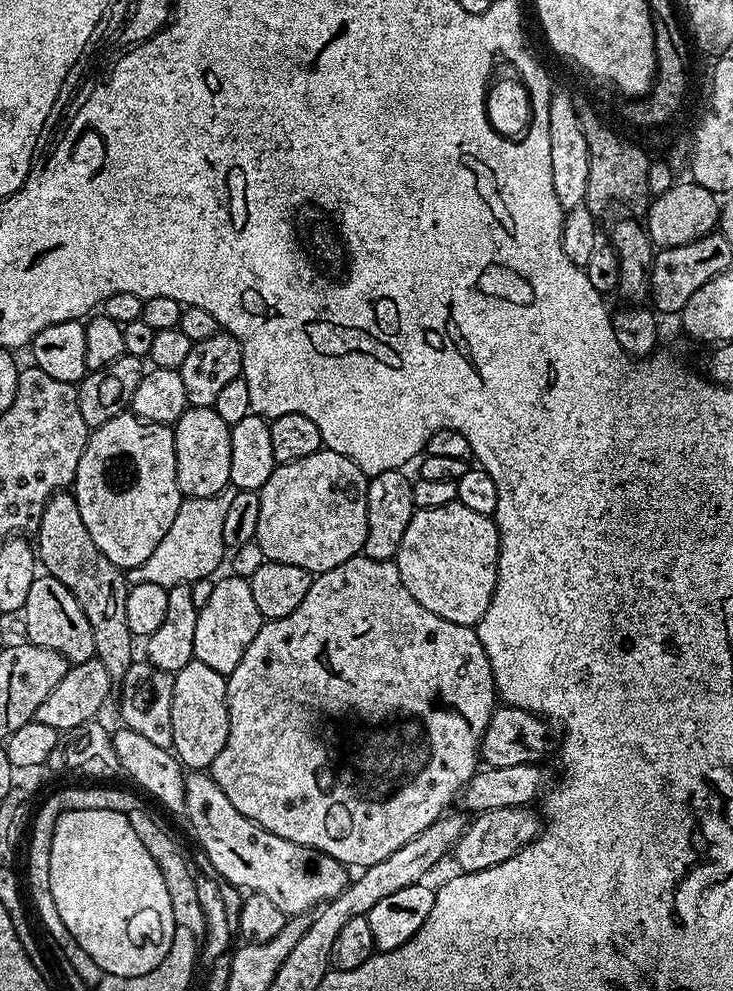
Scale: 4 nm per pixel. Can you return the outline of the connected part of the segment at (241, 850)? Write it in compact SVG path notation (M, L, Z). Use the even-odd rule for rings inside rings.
M192 770L185 775L184 812L186 817L188 816L189 822L192 823L192 828L196 831L196 836L200 839L200 844L204 847L209 862L230 883L237 884L238 887L244 888L243 890L248 892L266 894L266 898L270 898L270 902L274 902L274 906L278 906L278 910L282 910L285 917L300 918L311 913L317 906L342 894L344 888L348 887L350 883L349 869L332 856L327 856L324 852L307 848L301 844L295 844L286 838L278 838L278 834L268 832L250 818L243 816L238 810L234 810L234 802L230 802L230 798L226 798L226 794L222 794L222 790L207 771Z

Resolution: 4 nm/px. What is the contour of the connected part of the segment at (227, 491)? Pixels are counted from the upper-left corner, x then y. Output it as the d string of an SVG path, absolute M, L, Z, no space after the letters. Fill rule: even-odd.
M228 485L217 496L183 499L170 530L162 536L162 541L158 542L154 553L150 554L150 558L142 567L125 573L127 583L134 586L141 585L142 582L151 582L169 589L175 585L191 584L197 580L213 577L226 555L222 538L223 519L226 518L227 510L234 502L234 496L238 491L238 488Z

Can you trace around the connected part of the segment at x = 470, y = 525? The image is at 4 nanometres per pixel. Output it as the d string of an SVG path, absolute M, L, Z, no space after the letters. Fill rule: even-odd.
M453 502L440 505L437 508L417 508L416 511L412 513L410 526L406 526L406 534L402 534L402 546L398 546L394 563L398 566L400 581L404 583L406 590L410 590L410 594L414 594L414 598L422 606L426 606L426 610L438 614L438 618L446 618L446 622L475 626L479 624L481 618L486 614L486 610L492 601L492 596L496 592L496 567L498 566L499 557L500 531L496 528L495 519L486 514L478 514L474 510L470 510L470 506L462 506L459 502Z

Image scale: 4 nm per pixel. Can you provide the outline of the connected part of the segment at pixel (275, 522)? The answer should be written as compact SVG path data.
M321 450L298 462L282 464L275 468L270 478L259 489L260 509L258 530L254 543L262 550L265 561L290 566L302 566L307 572L329 572L334 566L342 566L351 556L363 549L368 533L366 522L366 494L369 477L350 458L337 452Z

